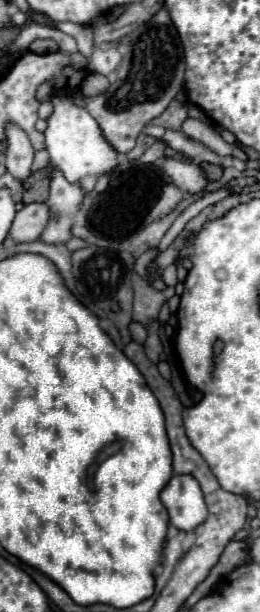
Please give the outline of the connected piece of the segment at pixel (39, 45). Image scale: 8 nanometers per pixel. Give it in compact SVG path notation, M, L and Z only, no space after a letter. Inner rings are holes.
M34 40L30 44L30 50L32 52L40 52L40 54L44 54L44 52L56 52L58 44L54 40Z

